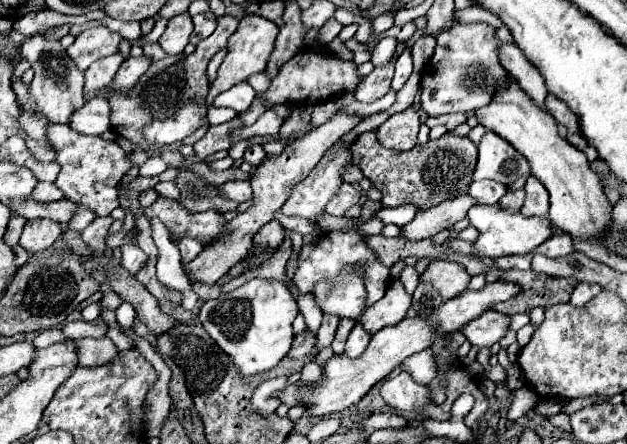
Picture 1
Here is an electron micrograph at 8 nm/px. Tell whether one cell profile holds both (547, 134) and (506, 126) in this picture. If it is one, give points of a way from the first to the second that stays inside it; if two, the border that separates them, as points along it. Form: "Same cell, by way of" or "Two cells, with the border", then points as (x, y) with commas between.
Same cell, by way of (511, 116)

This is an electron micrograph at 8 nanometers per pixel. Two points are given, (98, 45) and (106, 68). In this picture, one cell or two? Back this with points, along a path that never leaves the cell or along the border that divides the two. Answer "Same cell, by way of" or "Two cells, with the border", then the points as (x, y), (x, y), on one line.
Two cells, with the border (84, 72), (94, 62), (97, 62), (99, 59), (105, 58), (106, 56), (111, 56), (112, 54), (118, 53), (119, 51)

